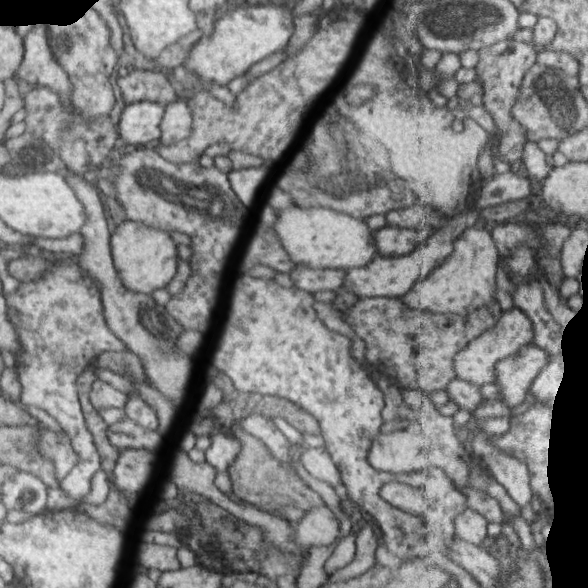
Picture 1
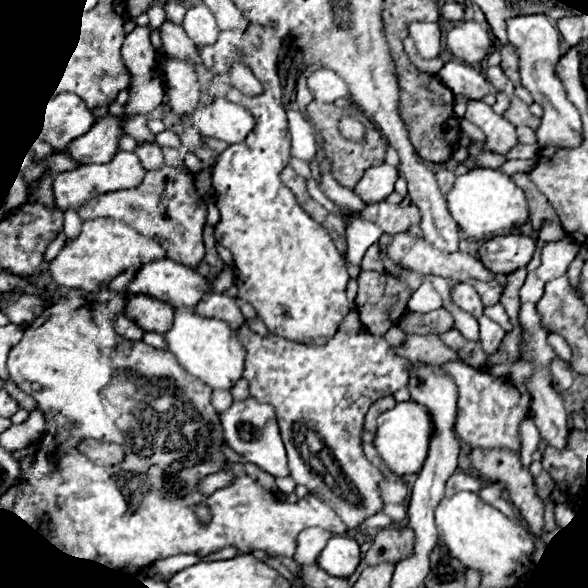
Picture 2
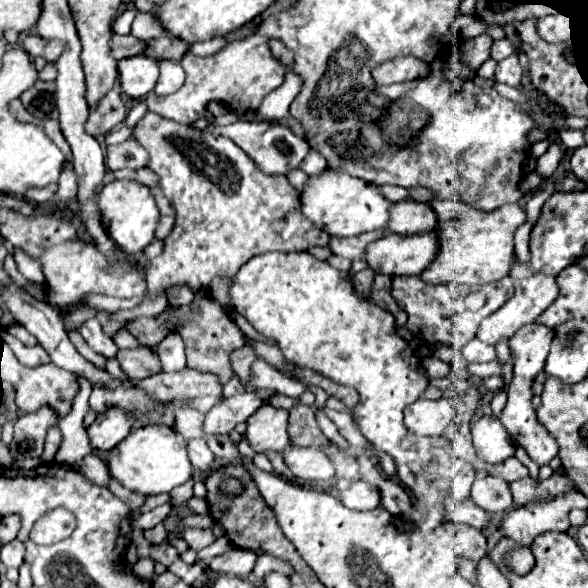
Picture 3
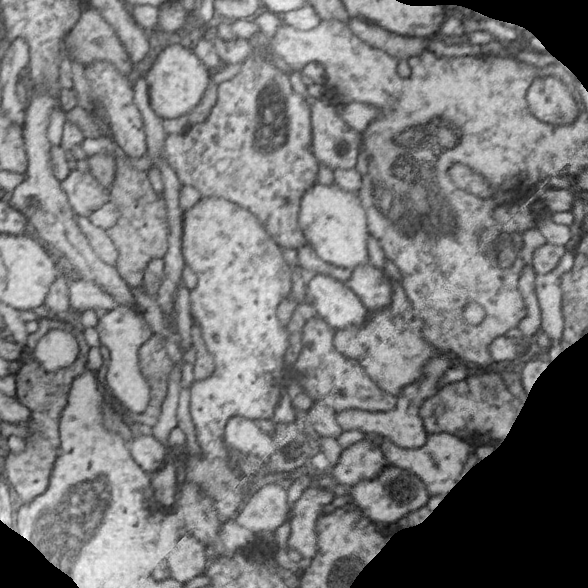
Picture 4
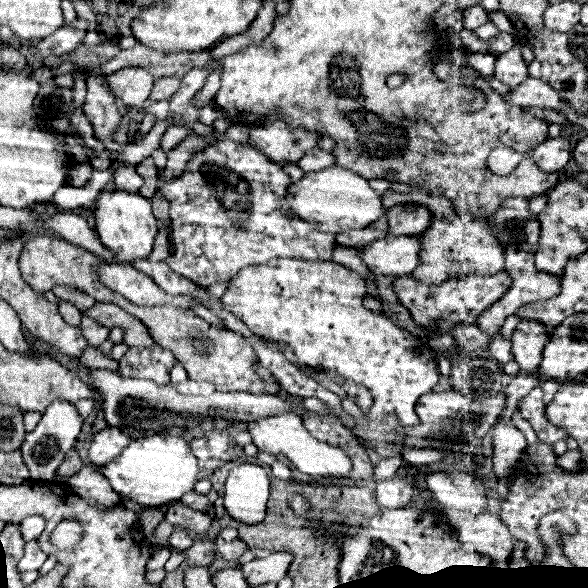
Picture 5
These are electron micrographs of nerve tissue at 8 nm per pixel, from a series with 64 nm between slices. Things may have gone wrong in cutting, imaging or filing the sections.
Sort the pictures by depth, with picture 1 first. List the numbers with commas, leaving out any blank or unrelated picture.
1, 2, 3, 4, 5

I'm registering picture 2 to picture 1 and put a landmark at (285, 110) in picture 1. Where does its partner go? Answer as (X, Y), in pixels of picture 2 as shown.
(206, 506)

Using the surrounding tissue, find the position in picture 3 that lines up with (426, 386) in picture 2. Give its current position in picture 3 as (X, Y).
(135, 267)

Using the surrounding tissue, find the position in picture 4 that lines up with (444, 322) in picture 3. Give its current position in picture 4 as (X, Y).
(324, 386)

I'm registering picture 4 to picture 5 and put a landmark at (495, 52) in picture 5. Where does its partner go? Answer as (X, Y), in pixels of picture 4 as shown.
(548, 236)

